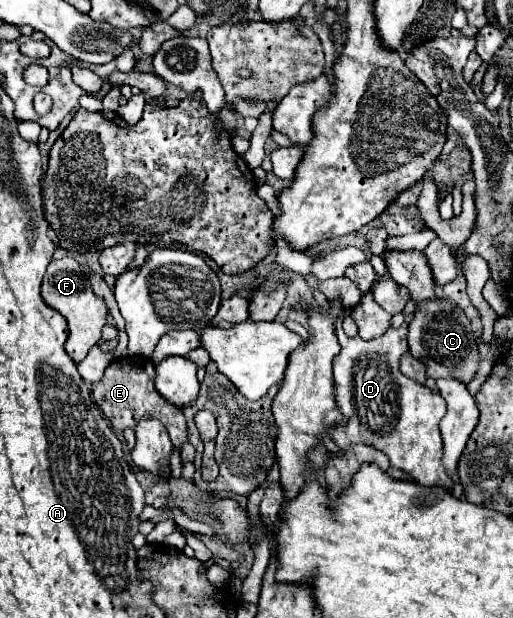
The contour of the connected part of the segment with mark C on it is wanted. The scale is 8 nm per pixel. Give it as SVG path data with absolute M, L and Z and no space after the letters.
M449 299L421 301L421 305L417 305L413 321L409 323L407 341L411 355L425 363L429 377L433 379L453 377L459 379L461 383L469 383L473 379L479 365L473 329L467 315L459 307L455 307Z

